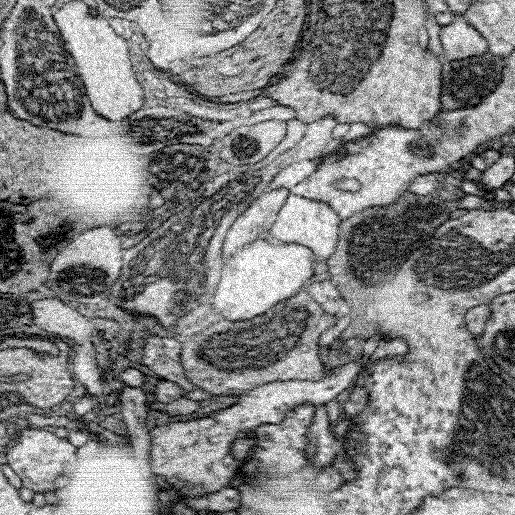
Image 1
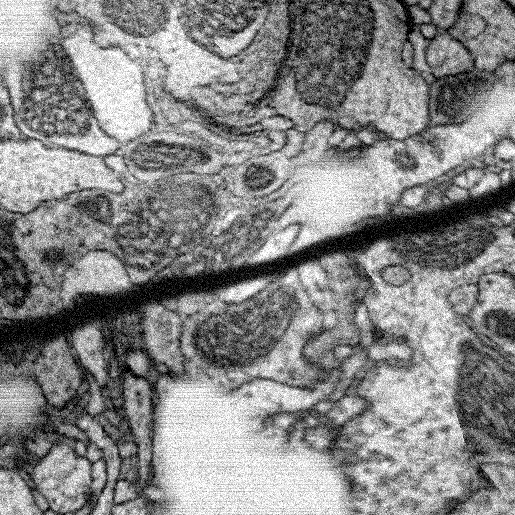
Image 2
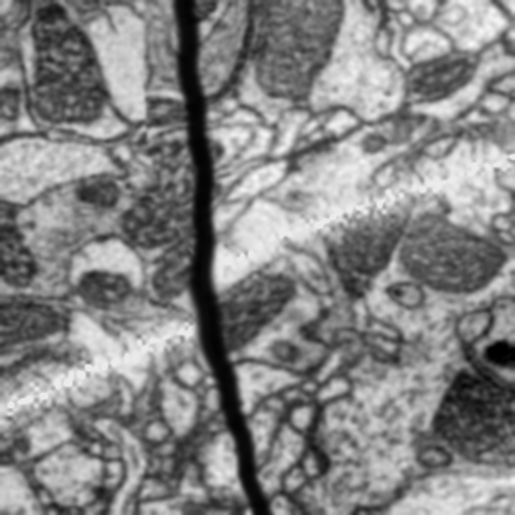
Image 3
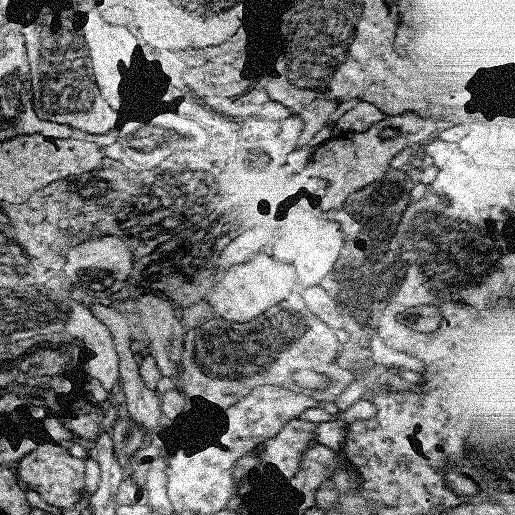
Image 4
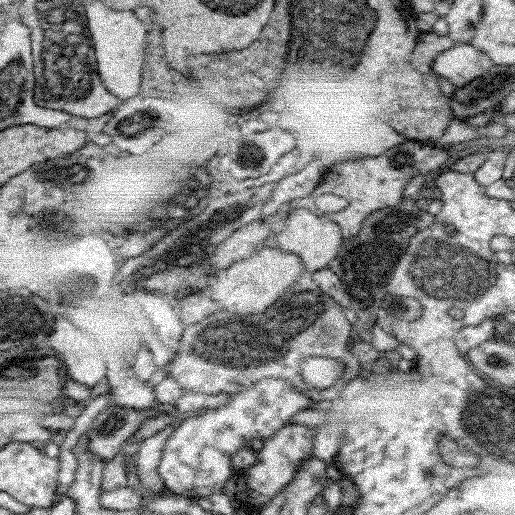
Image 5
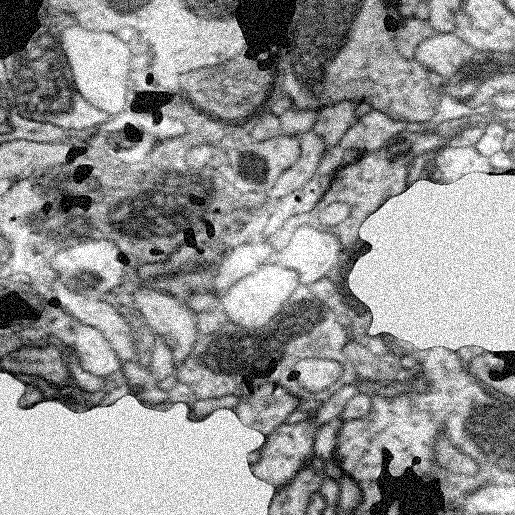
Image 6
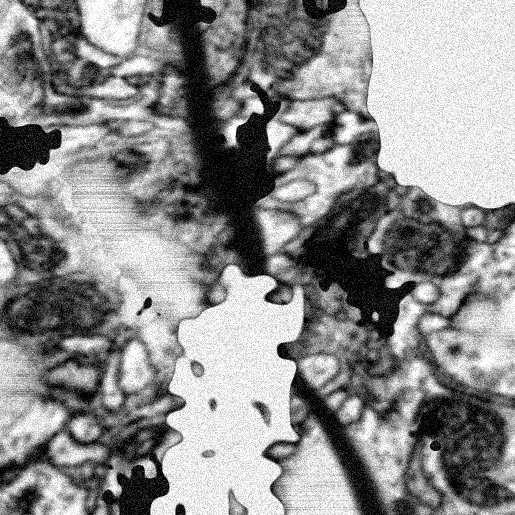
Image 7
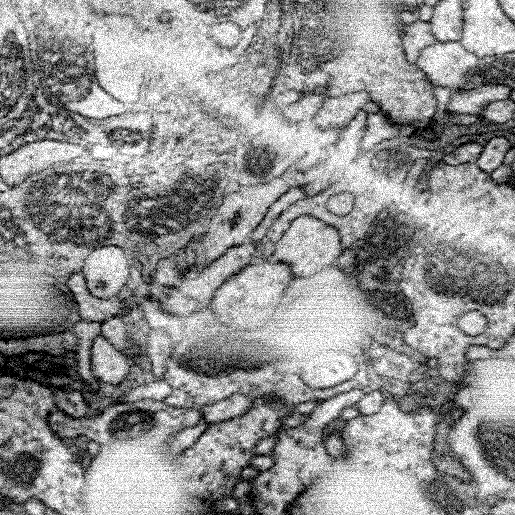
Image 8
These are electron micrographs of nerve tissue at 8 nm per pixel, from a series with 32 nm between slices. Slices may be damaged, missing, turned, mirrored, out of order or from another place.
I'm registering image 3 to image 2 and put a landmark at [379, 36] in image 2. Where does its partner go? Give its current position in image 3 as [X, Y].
[349, 25]

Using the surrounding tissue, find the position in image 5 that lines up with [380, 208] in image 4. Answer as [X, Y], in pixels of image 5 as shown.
[394, 231]

